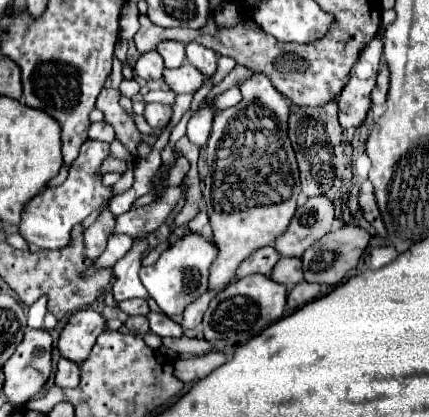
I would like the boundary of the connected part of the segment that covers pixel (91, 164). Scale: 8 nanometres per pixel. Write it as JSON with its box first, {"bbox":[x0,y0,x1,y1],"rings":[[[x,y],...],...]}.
{"bbox":[19,140,111,250],"rings":[[[87,140],[81,146],[79,158],[73,162],[67,180],[57,186],[39,192],[21,214],[19,222],[19,234],[29,242],[45,250],[61,250],[67,246],[67,240],[71,238],[71,228],[79,222],[83,222],[91,212],[95,212],[107,198],[111,196],[111,188],[105,188],[101,184],[101,178],[97,176],[97,168],[101,166],[103,158],[109,154],[109,144]]]}

